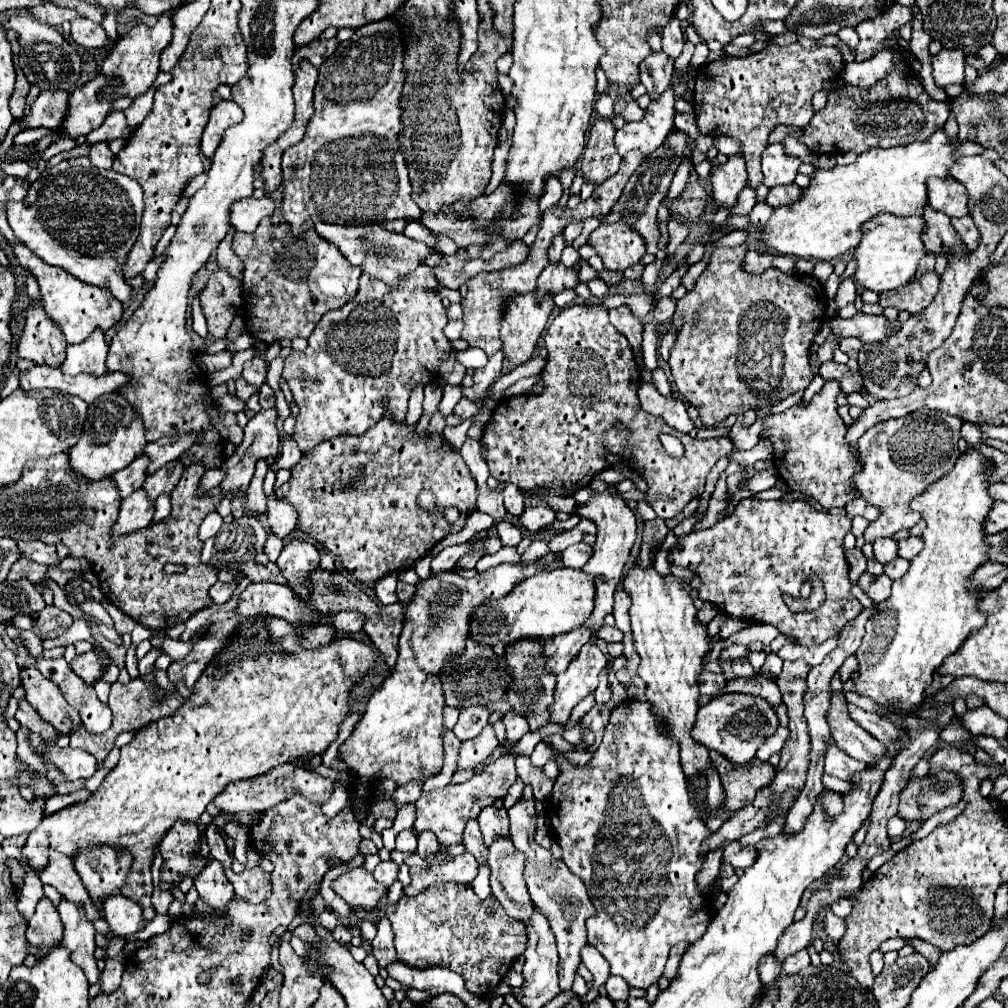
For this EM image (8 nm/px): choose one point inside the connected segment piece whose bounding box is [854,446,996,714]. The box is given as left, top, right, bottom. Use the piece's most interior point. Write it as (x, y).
(932, 610)

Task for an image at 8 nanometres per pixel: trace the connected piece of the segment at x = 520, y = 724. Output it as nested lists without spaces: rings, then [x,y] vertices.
[[[514,710],[506,712],[502,716],[502,722],[506,726],[506,742],[518,742],[528,732],[528,722],[524,716],[516,714]]]

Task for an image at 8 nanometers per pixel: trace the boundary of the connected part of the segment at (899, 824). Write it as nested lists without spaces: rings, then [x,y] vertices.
[[[892,816],[888,820],[888,834],[890,838],[896,838],[896,836],[902,836],[906,830],[906,822],[900,818],[900,816]]]

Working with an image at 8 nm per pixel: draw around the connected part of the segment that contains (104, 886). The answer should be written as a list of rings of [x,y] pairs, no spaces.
[[[98,846],[96,850],[80,850],[72,858],[74,870],[80,874],[94,906],[102,906],[108,896],[122,890],[132,866],[132,854],[114,846]]]

